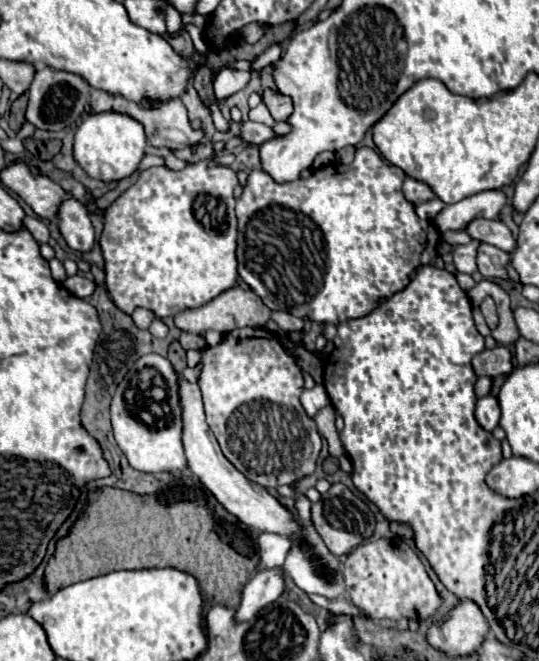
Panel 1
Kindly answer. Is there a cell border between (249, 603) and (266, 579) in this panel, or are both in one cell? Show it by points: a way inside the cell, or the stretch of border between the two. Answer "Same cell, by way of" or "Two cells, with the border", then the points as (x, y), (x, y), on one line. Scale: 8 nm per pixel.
Same cell, by way of (258, 588)

